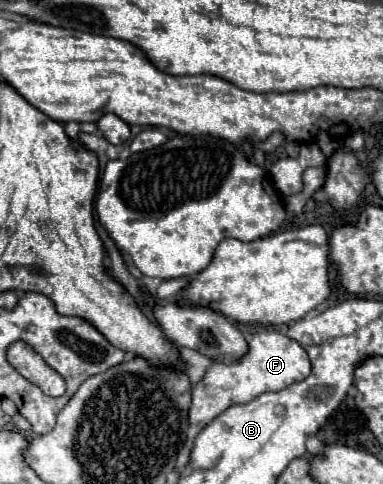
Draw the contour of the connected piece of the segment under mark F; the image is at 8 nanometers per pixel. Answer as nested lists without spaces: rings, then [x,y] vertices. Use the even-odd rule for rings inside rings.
[[[260,330],[252,334],[248,342],[248,352],[242,356],[242,360],[232,364],[216,360],[210,364],[204,378],[192,390],[192,406],[188,412],[190,424],[206,426],[220,412],[232,406],[234,400],[240,400],[240,404],[248,404],[250,400],[264,392],[278,392],[294,382],[304,380],[308,372],[310,372],[308,354],[304,352],[304,348],[300,348],[300,344],[296,344],[296,340],[284,336],[278,330]]]

